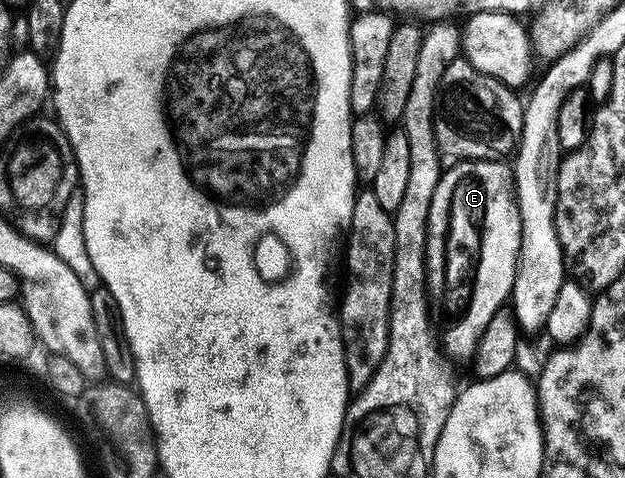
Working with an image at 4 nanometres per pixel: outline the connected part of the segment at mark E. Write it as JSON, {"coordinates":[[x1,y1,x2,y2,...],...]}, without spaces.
{"coordinates":[[500,159,457,161,448,168,441,172,434,199,431,200,424,264,428,271,431,304,440,308,440,317,444,320,443,346,453,358,468,359,475,352,486,323,494,319,499,309,505,308,506,302,512,296,522,239,522,223,518,215,516,180,512,178,511,164]]}

